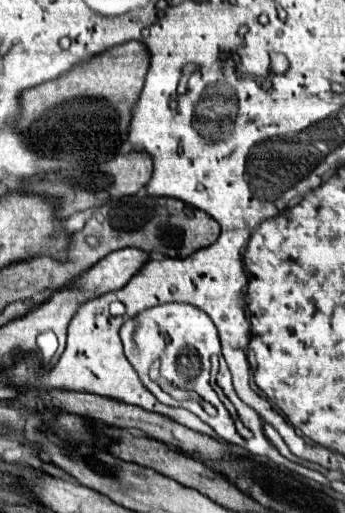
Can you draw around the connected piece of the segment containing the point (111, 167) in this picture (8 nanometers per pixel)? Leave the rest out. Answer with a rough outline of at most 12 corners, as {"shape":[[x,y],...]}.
{"shape":[[119,154],[99,166],[111,176],[109,200],[133,196],[149,182],[147,154]]}

